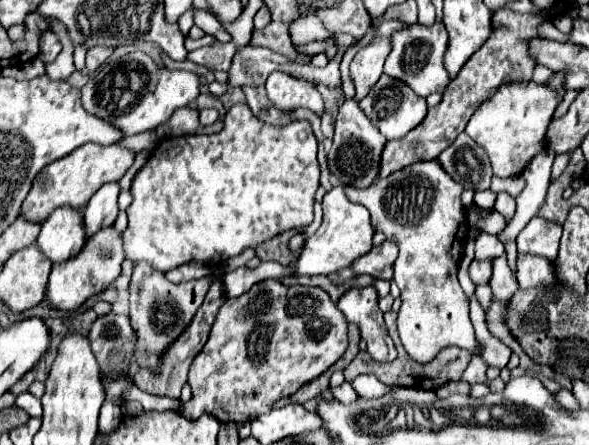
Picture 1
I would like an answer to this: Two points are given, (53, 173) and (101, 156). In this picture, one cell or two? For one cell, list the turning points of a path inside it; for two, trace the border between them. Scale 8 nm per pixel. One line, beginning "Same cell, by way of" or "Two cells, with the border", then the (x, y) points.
Same cell, by way of (63, 175)

